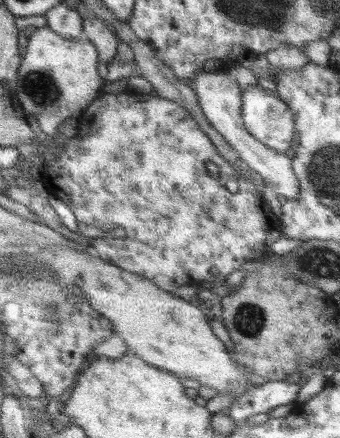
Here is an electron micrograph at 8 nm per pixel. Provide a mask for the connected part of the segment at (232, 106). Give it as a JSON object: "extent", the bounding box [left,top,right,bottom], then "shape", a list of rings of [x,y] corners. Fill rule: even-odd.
{"extent":[188,69,300,199],"shape":[[[207,69],[194,71],[194,75],[188,77],[188,86],[198,96],[198,103],[207,117],[210,125],[221,133],[224,139],[237,151],[244,170],[252,169],[265,181],[277,195],[283,195],[287,199],[296,199],[300,195],[300,182],[294,174],[291,166],[291,156],[285,152],[278,152],[265,143],[260,142],[246,130],[242,122],[242,86],[228,76],[228,73],[210,71]]]}

